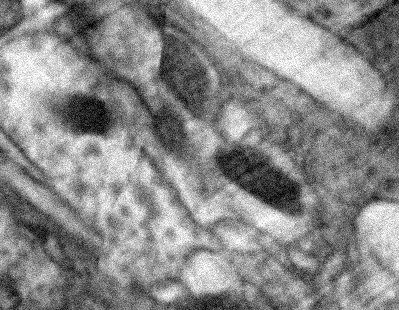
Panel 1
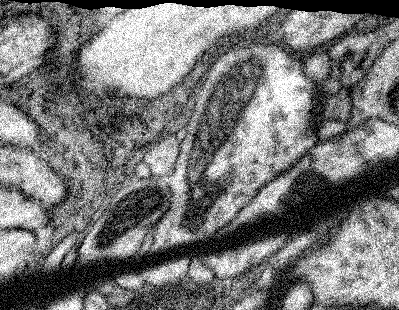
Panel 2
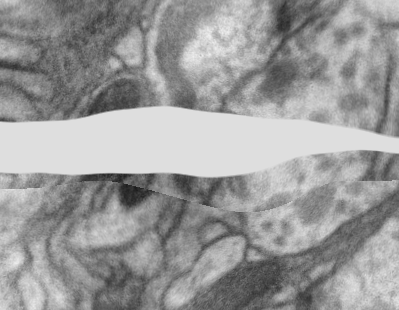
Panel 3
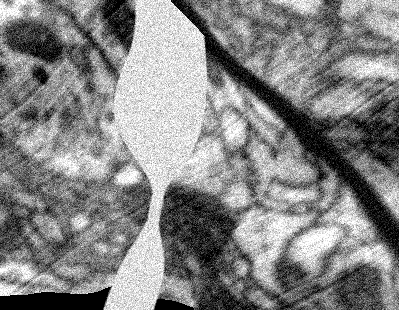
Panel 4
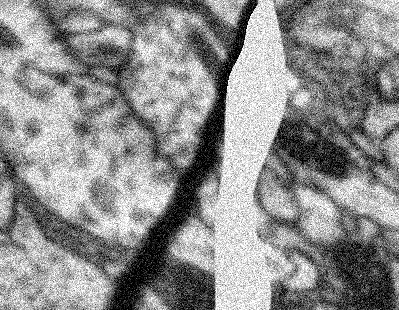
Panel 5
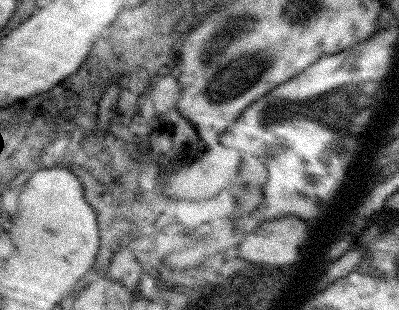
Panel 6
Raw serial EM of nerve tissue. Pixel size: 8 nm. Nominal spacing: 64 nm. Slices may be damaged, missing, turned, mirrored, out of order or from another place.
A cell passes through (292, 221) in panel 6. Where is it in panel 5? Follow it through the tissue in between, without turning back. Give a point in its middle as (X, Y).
(185, 240)

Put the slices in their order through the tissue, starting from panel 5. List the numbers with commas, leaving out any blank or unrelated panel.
5, 3, 2, 4, 1, 6

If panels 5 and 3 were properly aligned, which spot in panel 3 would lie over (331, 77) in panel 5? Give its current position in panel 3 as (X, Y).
(83, 48)

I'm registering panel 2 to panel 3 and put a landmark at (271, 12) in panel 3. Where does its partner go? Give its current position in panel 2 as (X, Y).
(299, 112)

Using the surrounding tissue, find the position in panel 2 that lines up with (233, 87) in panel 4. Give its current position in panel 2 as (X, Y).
(167, 228)

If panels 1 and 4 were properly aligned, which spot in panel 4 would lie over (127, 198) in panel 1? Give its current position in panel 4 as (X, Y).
(78, 87)

